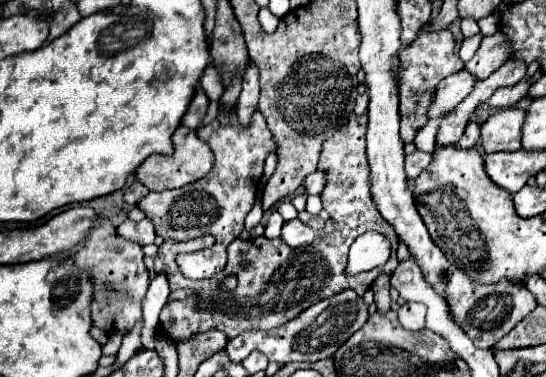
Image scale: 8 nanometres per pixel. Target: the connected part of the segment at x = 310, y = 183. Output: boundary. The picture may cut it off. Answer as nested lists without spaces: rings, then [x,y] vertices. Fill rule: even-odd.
[[[315,171],[315,173],[311,173],[311,175],[305,179],[303,187],[307,189],[309,195],[319,195],[319,193],[323,191],[325,183],[327,183],[327,175],[323,175],[323,171]]]

